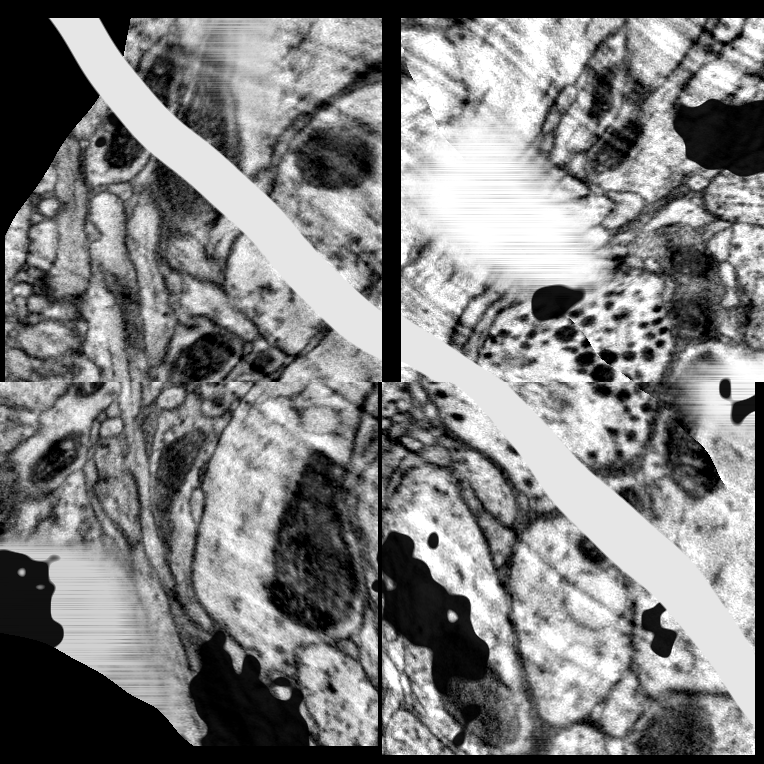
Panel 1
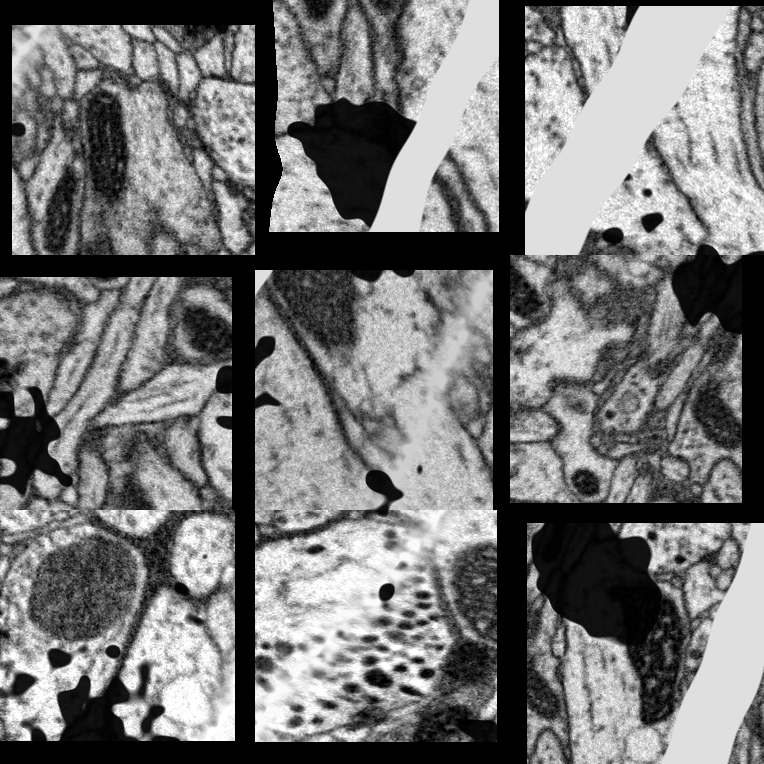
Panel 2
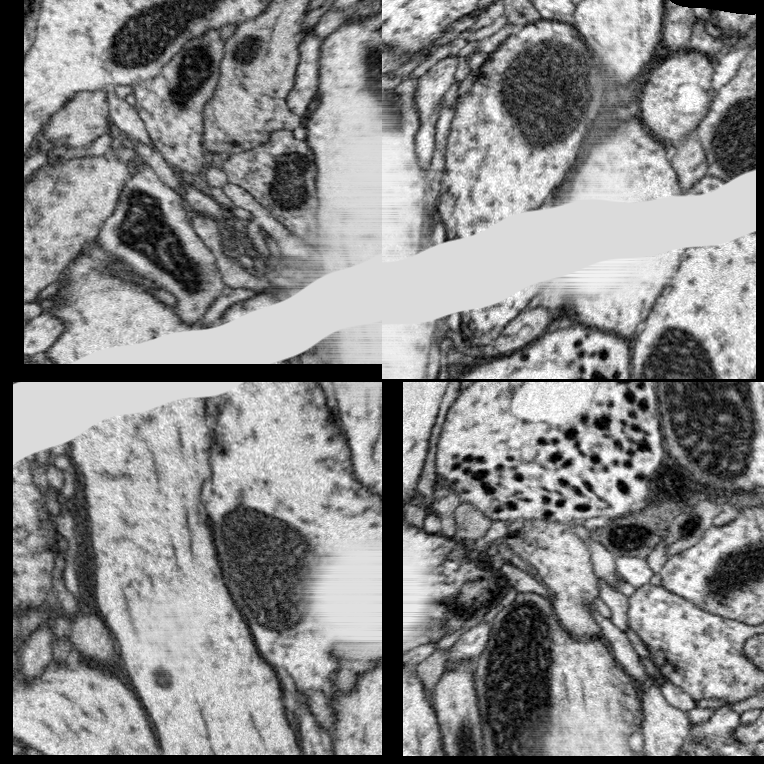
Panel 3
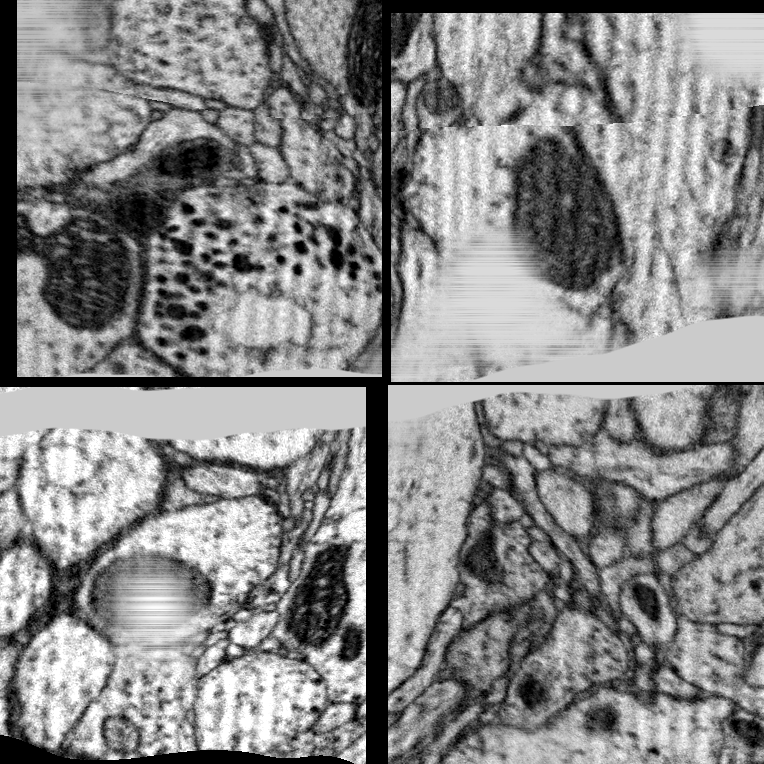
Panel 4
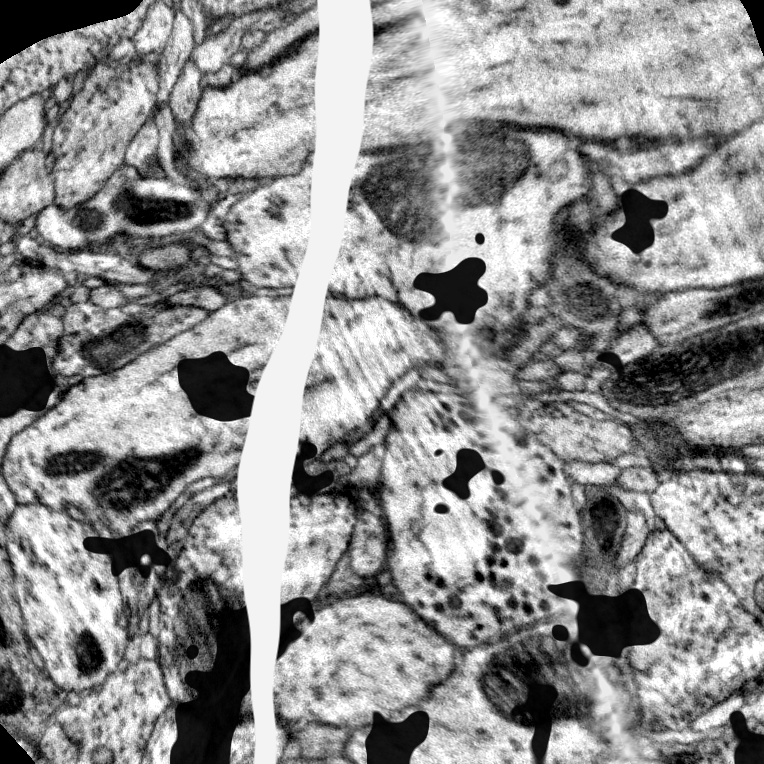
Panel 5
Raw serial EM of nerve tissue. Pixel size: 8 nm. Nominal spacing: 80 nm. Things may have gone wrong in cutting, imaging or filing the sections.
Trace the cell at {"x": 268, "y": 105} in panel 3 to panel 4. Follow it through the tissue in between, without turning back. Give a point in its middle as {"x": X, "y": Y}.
{"x": 481, "y": 653}

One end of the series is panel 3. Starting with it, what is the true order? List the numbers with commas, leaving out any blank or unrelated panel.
3, 5, 4, 2, 1

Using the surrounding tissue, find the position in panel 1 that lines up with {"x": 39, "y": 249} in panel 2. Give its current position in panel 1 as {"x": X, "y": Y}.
{"x": 607, "y": 43}

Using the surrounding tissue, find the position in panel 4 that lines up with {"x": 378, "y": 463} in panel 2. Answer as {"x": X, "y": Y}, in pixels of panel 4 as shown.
{"x": 572, "y": 47}

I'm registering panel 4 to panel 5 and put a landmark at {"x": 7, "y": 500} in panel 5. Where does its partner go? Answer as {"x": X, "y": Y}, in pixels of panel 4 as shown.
{"x": 340, "y": 706}

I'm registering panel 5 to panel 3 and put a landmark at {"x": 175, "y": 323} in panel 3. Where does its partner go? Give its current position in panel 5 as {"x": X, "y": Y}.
{"x": 219, "y": 180}

